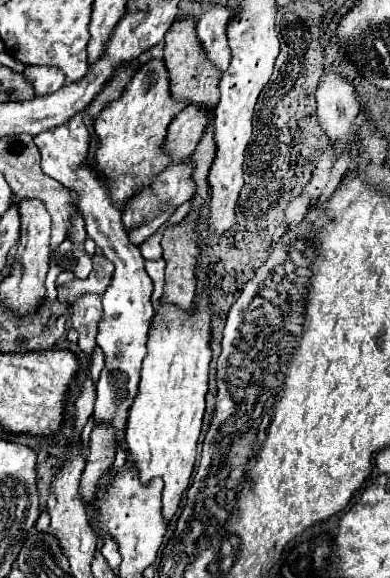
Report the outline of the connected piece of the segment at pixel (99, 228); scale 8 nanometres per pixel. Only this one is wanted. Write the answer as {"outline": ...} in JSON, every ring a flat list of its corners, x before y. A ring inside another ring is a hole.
{"outline":[[83,114,73,116,71,120,67,120,67,124,61,124,59,128,49,128,47,132,41,132,39,136,35,136,35,144,39,146,41,152,43,172,77,194,79,210,83,212,89,238,115,264,113,280,107,292,103,294,103,318,99,322,99,334,97,334,97,344,105,352,105,368,95,386,97,390,95,422,99,420,111,422,117,428,115,434,117,440,121,440,123,428,127,424,127,412,137,394,141,362,143,356,147,354,145,344,153,318,153,306,151,306,153,280,145,272,139,248,129,242,129,234,121,224,121,210,111,204,107,188,95,178,93,170,83,166,89,150,89,130,83,122]]}

